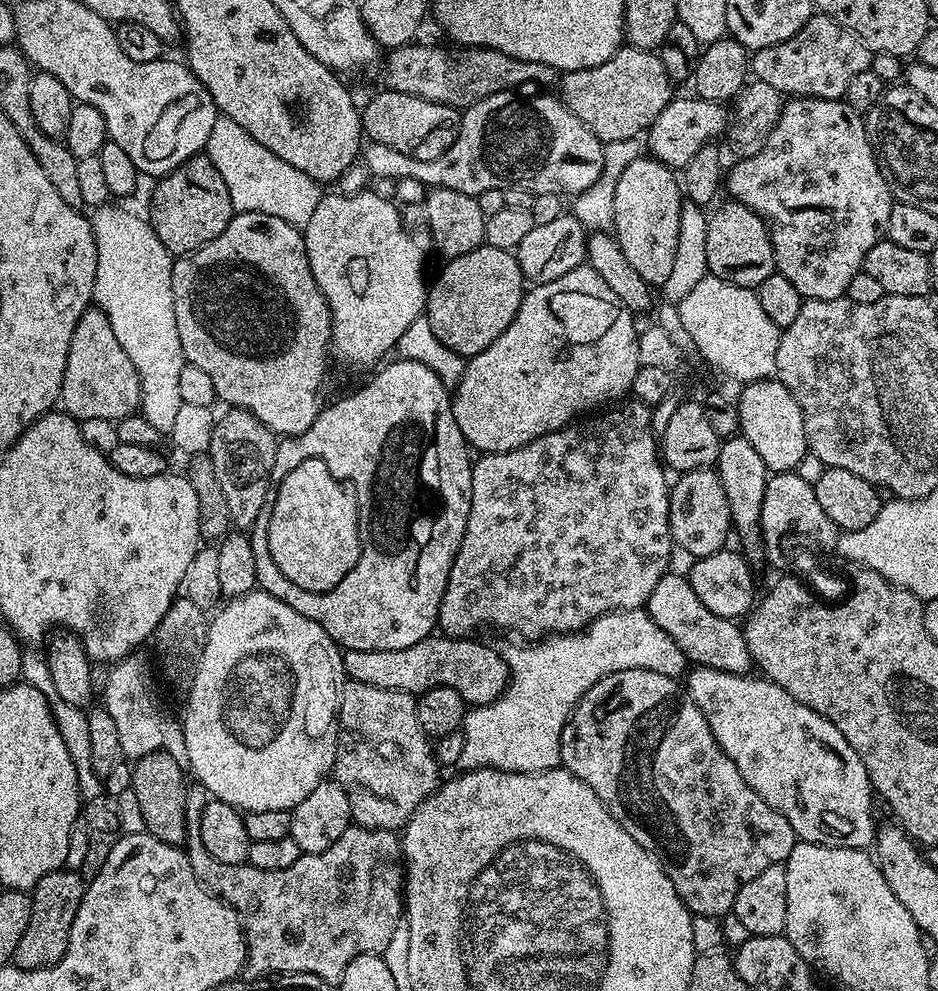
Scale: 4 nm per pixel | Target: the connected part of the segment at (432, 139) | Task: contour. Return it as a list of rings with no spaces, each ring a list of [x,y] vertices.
[[[381,90],[369,98],[368,105],[363,105],[360,122],[363,135],[369,141],[383,142],[415,160],[433,160],[446,154],[458,138],[461,115],[461,109],[426,102],[426,98],[418,98],[414,94]]]

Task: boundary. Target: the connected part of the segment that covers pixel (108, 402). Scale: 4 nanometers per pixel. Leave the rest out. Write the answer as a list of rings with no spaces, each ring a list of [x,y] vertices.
[[[89,306],[74,326],[70,350],[66,354],[66,374],[62,378],[59,407],[76,420],[112,420],[133,415],[140,407],[140,379],[134,362],[126,358],[126,350],[114,338],[110,318],[101,308]]]

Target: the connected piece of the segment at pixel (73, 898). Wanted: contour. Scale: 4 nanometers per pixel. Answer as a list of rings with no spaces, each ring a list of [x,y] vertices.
[[[76,870],[51,872],[36,883],[30,892],[30,923],[26,926],[26,934],[22,934],[22,942],[18,942],[18,950],[14,950],[11,963],[18,968],[34,970],[49,968],[50,965],[59,962],[62,954],[66,954],[70,926],[74,926],[74,918],[78,914],[85,887],[86,883]]]

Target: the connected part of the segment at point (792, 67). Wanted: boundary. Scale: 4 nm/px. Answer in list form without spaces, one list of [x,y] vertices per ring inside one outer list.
[[[814,14],[794,38],[751,53],[750,72],[755,79],[774,86],[774,90],[788,98],[809,96],[839,100],[846,94],[850,78],[871,69],[873,55],[853,32],[826,15]]]

